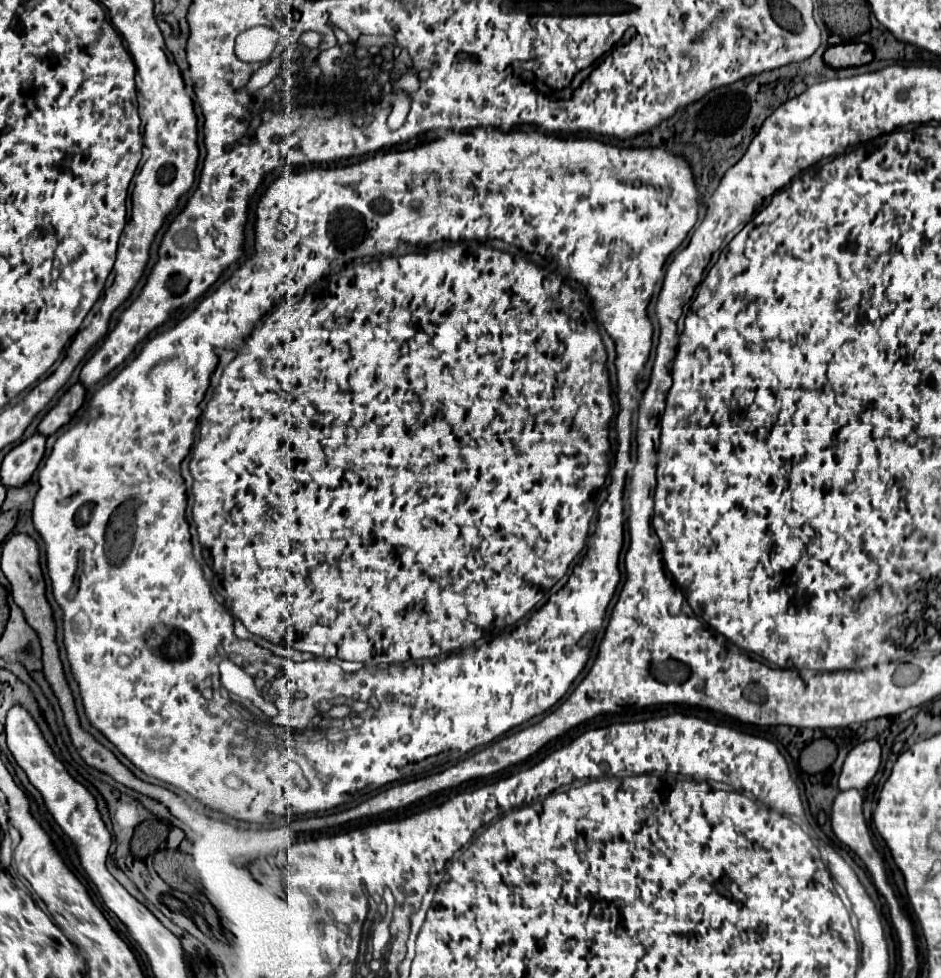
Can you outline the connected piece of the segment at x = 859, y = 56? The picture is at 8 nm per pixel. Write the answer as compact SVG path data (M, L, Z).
M840 44L832 46L824 52L824 62L830 68L850 68L850 66L862 66L872 60L872 52L866 44Z

